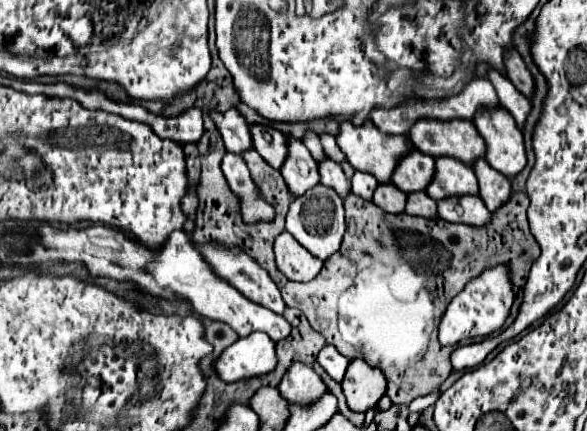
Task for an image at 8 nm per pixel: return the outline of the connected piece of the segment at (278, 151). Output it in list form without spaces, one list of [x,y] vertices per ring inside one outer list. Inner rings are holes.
[[[261,124],[251,126],[251,134],[253,134],[253,146],[261,154],[261,158],[269,162],[275,170],[279,170],[289,154],[287,136],[271,126]]]

